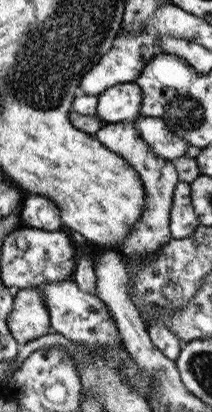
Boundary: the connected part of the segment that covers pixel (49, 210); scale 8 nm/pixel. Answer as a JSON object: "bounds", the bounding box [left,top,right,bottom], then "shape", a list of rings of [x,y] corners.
{"bounds":[19,194,63,231],"shape":[[[26,194],[19,213],[22,225],[30,228],[57,231],[63,227],[60,210],[43,195]]]}

